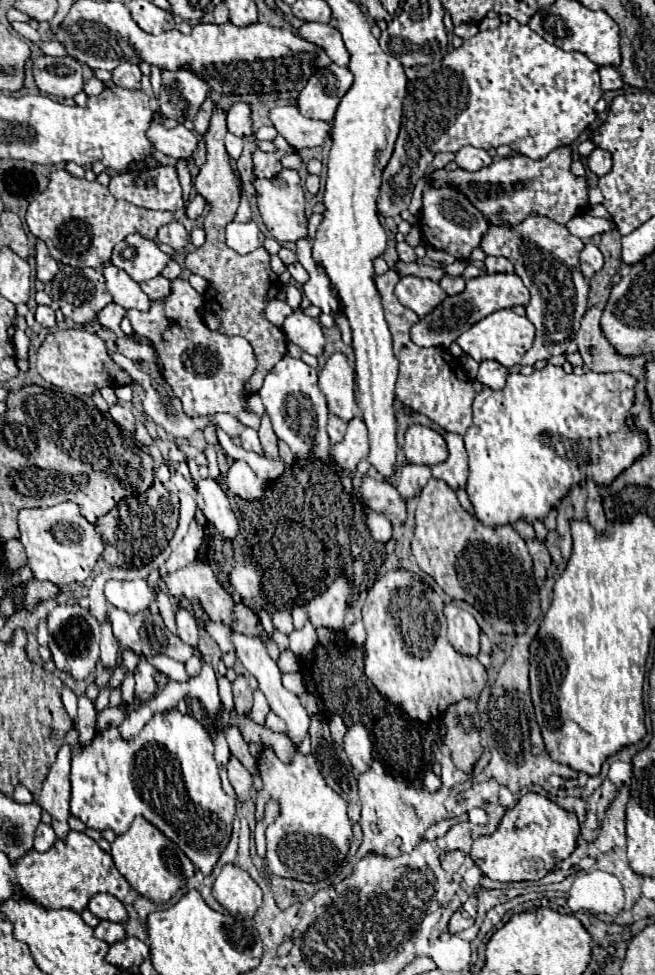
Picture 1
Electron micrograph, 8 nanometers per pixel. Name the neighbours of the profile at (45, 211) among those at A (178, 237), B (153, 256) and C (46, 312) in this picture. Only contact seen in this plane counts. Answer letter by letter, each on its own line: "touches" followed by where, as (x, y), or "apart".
A: touches (162, 225)
B: touches (126, 237)
C: apart

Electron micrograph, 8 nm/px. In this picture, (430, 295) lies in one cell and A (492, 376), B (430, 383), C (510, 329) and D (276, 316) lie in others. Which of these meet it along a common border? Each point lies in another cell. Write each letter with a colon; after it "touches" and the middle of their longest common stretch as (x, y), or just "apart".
A: apart
B: touches (402, 303)
C: apart
D: apart

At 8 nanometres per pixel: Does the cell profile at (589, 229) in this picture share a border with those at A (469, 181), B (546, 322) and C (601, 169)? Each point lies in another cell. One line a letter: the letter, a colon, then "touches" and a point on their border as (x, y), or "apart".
A: touches (574, 215)
B: touches (573, 234)
C: apart

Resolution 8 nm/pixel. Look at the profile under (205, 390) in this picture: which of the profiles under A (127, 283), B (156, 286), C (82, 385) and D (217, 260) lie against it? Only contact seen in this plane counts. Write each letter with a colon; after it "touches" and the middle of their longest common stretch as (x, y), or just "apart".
A: touches (140, 310)
B: touches (165, 295)
C: apart
D: touches (254, 355)

